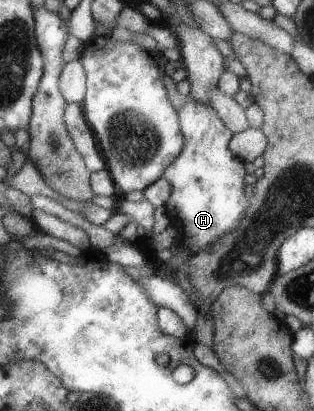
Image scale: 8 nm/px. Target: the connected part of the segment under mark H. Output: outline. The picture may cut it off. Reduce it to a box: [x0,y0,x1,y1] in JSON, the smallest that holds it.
[163,94,249,255]

